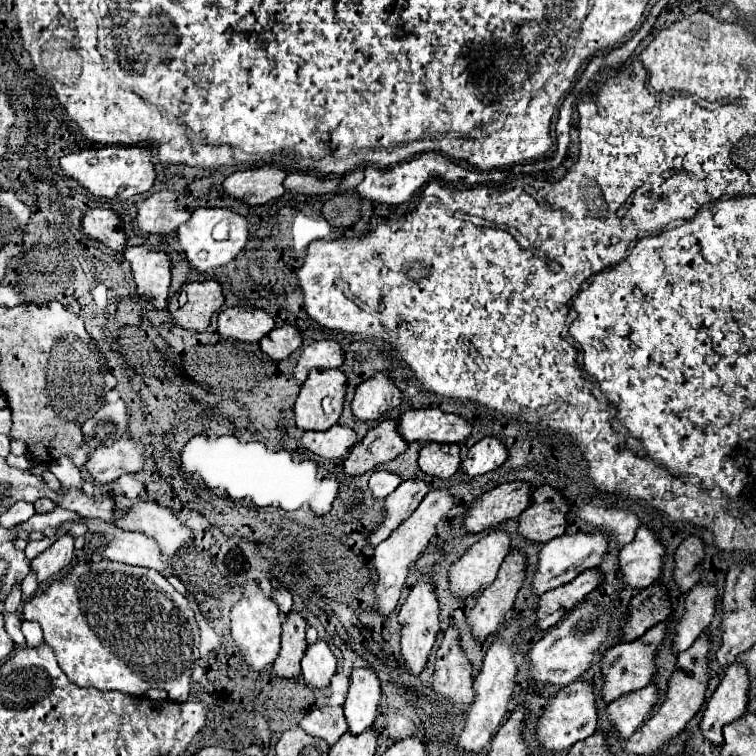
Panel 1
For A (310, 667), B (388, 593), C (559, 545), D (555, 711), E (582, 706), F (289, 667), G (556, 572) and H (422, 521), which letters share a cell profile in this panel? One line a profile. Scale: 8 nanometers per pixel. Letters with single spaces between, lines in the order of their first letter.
A
B H
C G
D E
F

